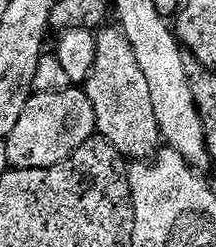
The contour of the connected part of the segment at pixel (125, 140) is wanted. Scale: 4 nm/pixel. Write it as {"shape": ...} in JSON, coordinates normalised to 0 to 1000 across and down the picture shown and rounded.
{"shape":[[[472,109],[444,134],[440,267],[384,364],[421,397],[458,547],[602,652],[685,656],[755,583],[736,494],[718,494],[718,441],[699,433],[699,348],[681,348],[681,312],[625,239],[625,202],[606,202],[579,134],[556,109],[505,109]]]}

